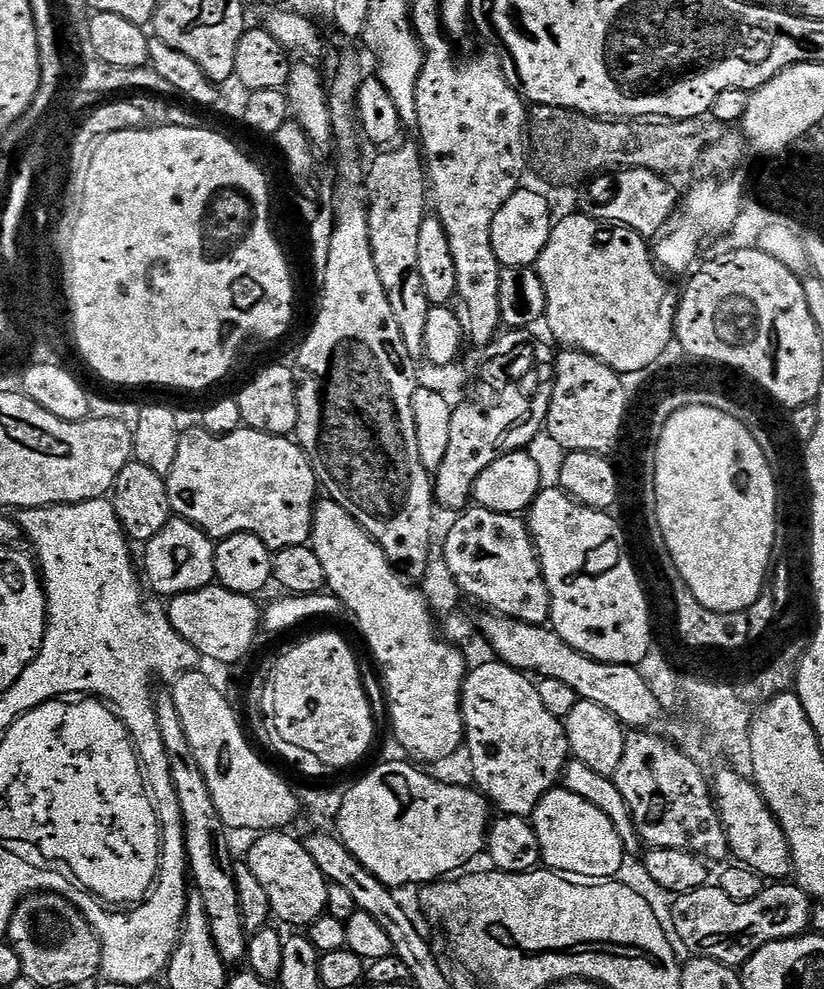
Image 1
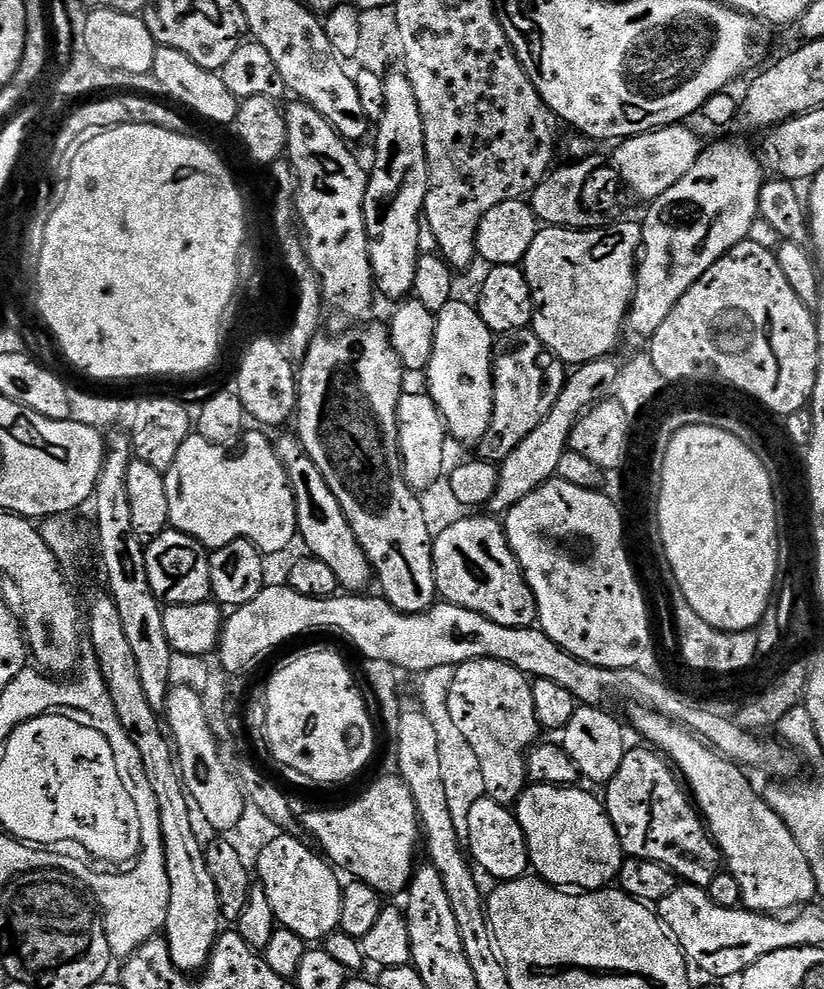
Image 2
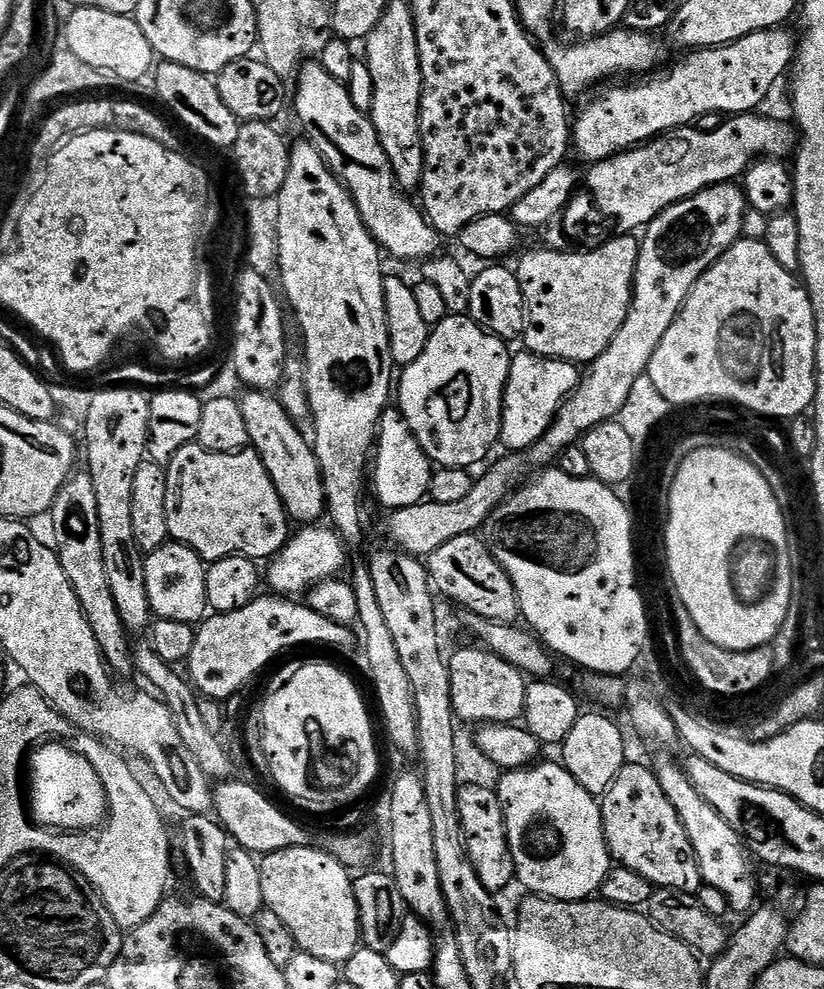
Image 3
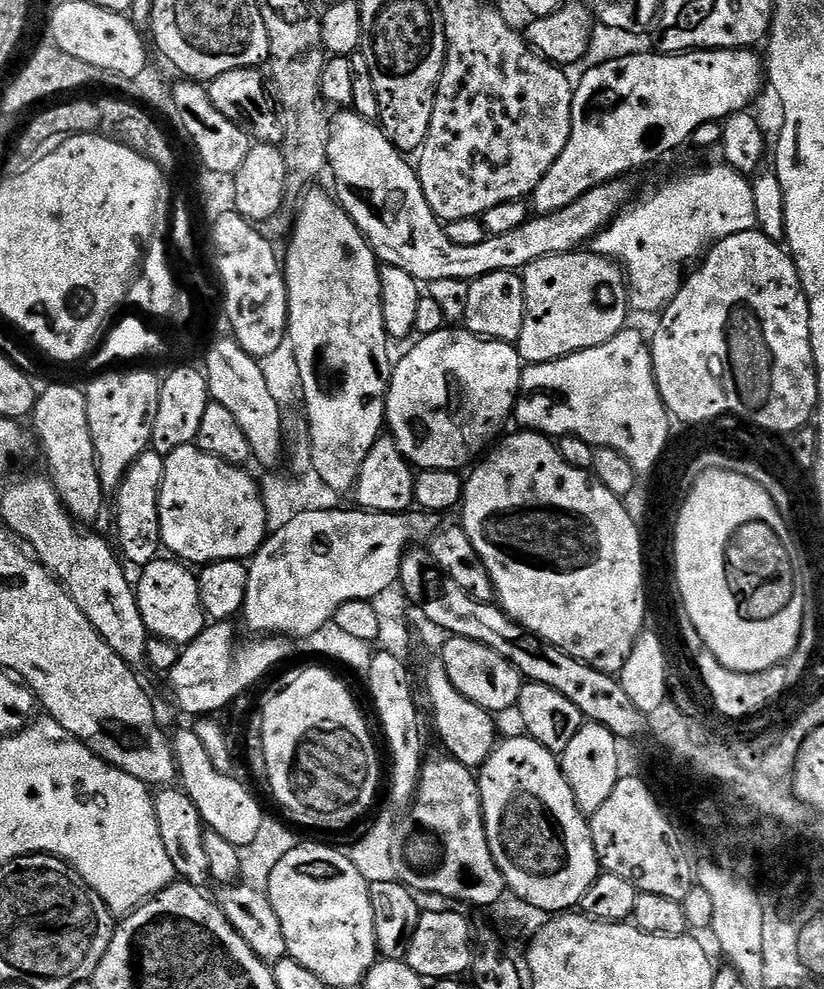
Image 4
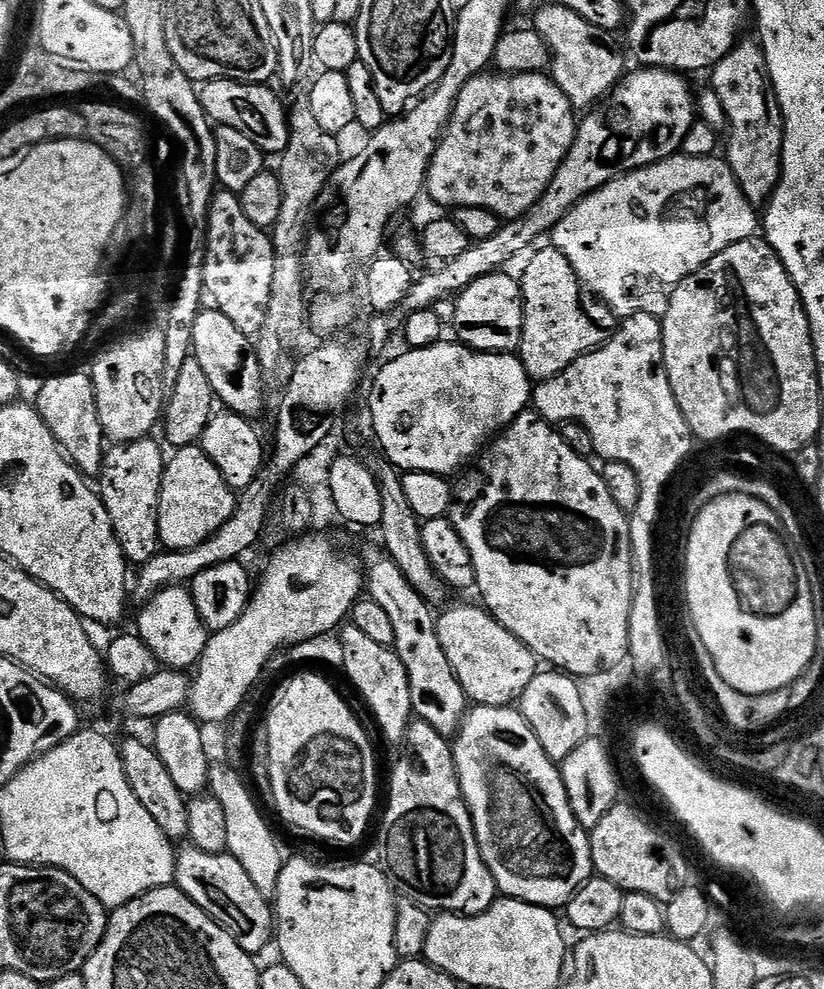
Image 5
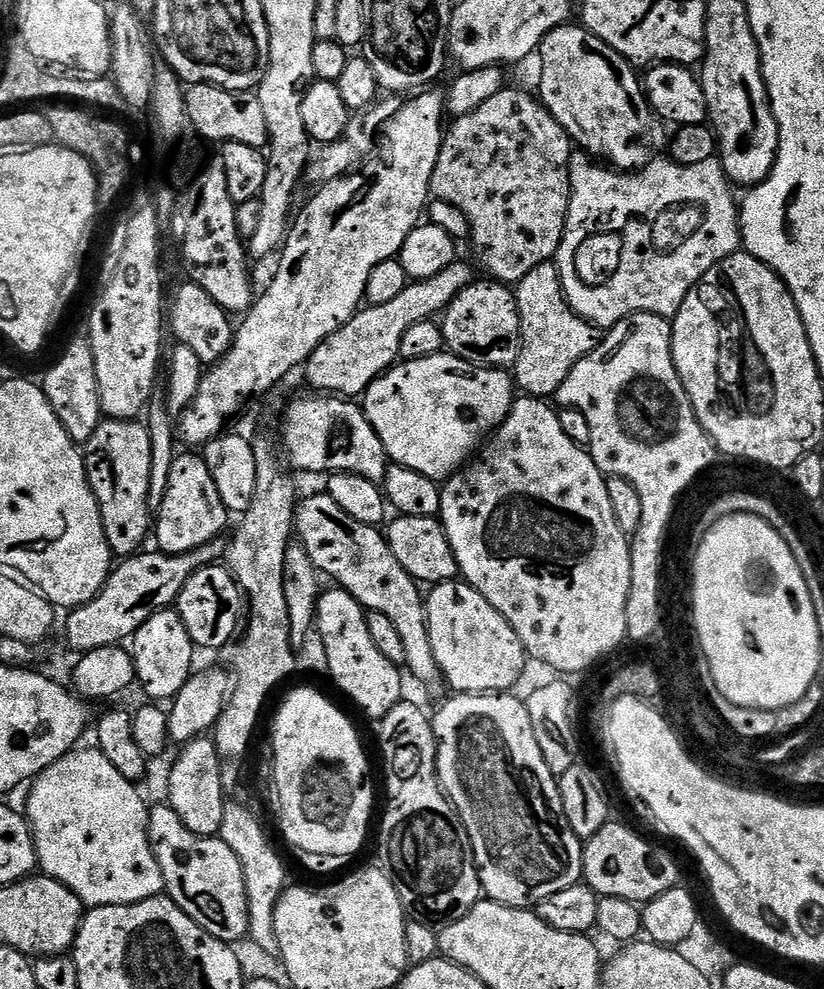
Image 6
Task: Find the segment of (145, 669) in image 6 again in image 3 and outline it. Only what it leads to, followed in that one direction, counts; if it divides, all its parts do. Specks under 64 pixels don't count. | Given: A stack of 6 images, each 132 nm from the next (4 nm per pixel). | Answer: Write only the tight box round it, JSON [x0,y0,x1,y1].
[144,542,209,625]

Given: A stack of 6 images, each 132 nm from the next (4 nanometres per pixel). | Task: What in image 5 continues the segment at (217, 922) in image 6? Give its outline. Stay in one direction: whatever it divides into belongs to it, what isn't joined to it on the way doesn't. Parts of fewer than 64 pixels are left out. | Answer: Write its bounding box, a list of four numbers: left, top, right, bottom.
[174,846,273,954]

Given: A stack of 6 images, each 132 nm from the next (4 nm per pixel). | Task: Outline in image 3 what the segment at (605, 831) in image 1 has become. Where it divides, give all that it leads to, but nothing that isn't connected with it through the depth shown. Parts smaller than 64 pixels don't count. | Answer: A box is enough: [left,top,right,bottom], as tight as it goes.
[495,762,614,900]

